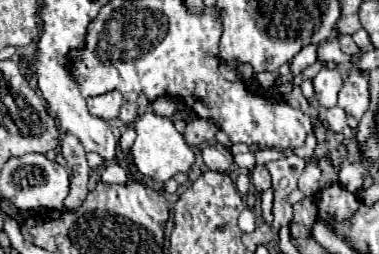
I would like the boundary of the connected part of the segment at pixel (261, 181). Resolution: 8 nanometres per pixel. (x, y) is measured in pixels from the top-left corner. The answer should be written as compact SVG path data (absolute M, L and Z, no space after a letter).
M256 166L252 172L252 186L258 194L266 192L270 188L270 174L266 170L266 166Z

